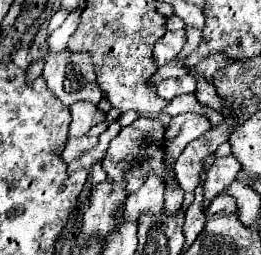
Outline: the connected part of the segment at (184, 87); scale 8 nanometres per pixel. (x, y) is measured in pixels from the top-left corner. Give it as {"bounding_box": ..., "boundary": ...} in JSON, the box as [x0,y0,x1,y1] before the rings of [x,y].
{"bounding_box":[156,75,196,101],"boundary":[[[184,75],[184,77],[178,77],[178,79],[166,79],[166,81],[160,81],[156,83],[156,93],[158,97],[170,101],[178,95],[184,95],[184,93],[194,93],[196,89],[196,81],[194,77],[190,75]]]}

